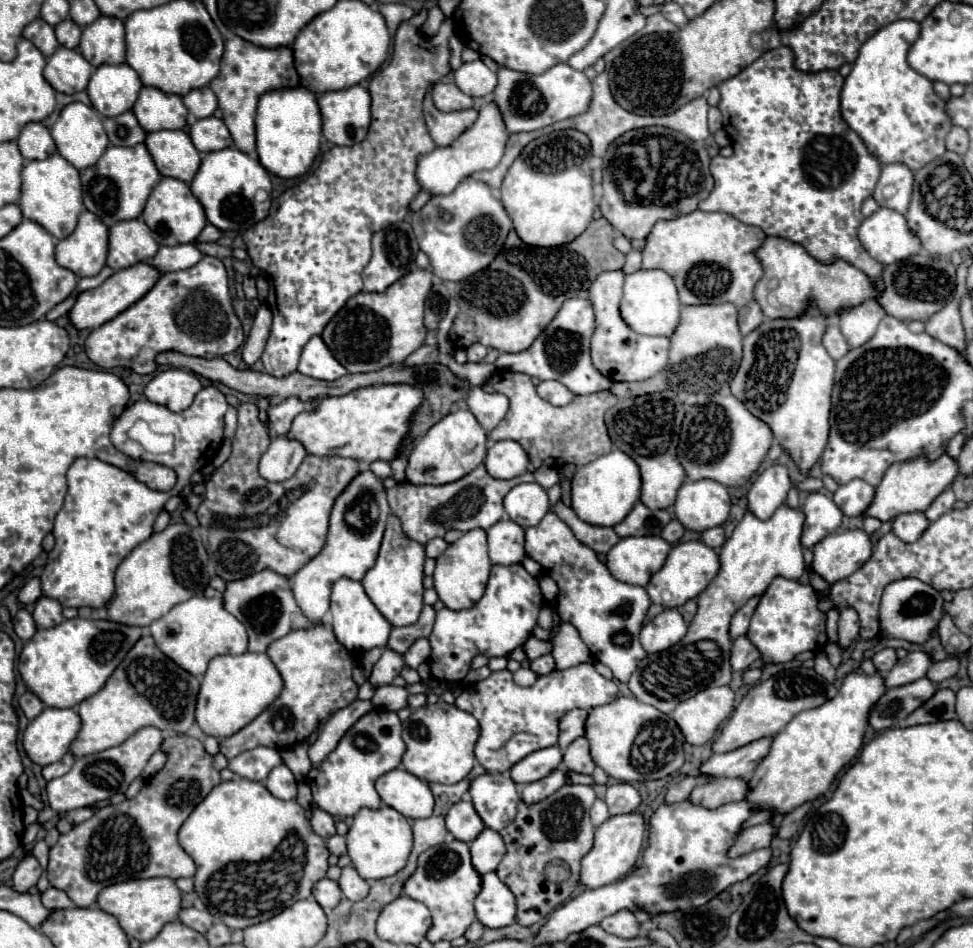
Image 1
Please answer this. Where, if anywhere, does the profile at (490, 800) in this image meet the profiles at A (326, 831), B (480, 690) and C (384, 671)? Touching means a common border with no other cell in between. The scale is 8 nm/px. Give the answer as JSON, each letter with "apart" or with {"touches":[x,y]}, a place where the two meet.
{"A":"apart","B":{"touches":[497,772]},"C":"apart"}

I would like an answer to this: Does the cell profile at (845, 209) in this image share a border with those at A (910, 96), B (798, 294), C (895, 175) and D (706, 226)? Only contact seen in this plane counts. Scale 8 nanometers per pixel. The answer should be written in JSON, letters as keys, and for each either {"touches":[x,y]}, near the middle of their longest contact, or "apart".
{"A":{"touches":[853,129]},"B":{"touches":[827,263]},"C":{"touches":[877,181]},"D":{"touches":[736,219]}}

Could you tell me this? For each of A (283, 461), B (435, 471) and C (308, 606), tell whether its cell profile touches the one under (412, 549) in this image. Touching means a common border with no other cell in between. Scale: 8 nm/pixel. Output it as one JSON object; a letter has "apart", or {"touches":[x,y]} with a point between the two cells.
{"A":"apart","B":"apart","C":{"touches":[379,547]}}

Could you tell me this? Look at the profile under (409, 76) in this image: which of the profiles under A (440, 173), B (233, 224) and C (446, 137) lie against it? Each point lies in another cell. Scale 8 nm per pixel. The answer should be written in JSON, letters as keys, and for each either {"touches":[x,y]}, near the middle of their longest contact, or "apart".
{"A":{"touches":[415,167]},"B":{"touches":[261,219]},"C":{"touches":[425,121]}}

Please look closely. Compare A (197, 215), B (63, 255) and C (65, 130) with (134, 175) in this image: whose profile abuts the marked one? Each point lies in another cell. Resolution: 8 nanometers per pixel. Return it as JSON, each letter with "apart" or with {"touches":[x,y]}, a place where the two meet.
{"A":{"touches":[149,195]},"B":{"touches":[97,216]},"C":{"touches":[97,161]}}

